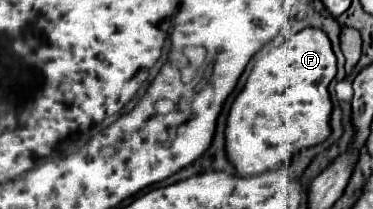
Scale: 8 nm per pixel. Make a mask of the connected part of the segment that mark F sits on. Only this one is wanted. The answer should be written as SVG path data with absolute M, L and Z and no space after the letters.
M304 28L292 36L286 44L270 50L256 60L244 90L236 96L226 128L226 154L240 175L253 175L272 170L278 164L288 164L298 150L320 144L330 134L330 112L332 102L328 84L336 76L336 56L332 52L328 36L320 28Z

